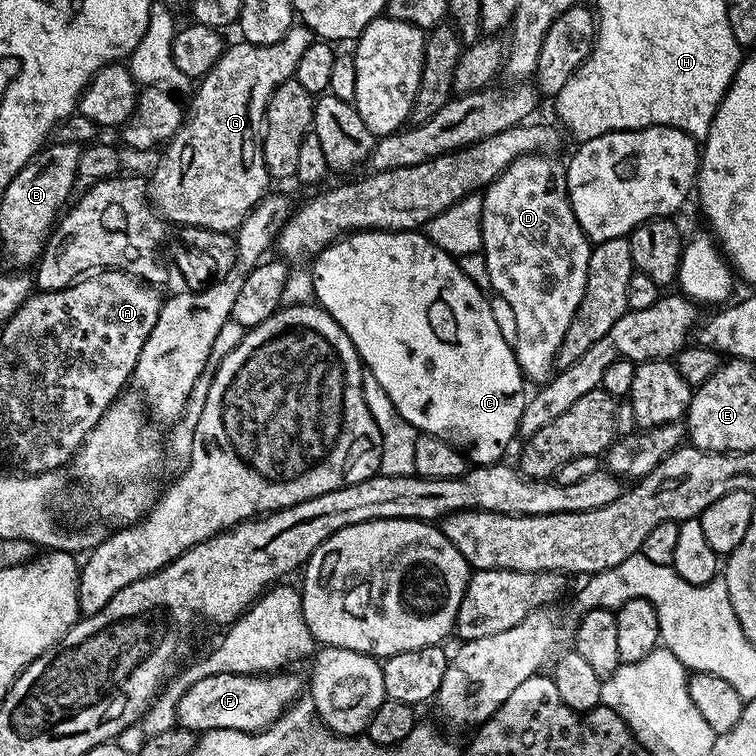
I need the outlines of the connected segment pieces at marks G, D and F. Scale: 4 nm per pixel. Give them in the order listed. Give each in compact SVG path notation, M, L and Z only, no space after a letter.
M294 26L286 34L286 38L282 38L282 42L274 42L270 46L237 42L233 48L232 45L225 47L224 57L199 81L192 108L190 104L190 115L159 153L160 161L152 172L152 184L150 180L147 185L152 206L165 221L172 223L173 220L176 226L189 224L195 228L209 228L232 234L254 211L256 205L269 195L270 177L262 154L264 112L268 109L274 90L278 90L282 82L295 77L298 58L306 54L306 49L313 42L311 29Z
M533 154L523 156L514 161L511 166L499 176L494 183L483 189L482 195L482 257L484 256L484 268L488 271L488 280L492 283L492 292L497 296L506 298L506 302L510 302L510 306L514 309L514 318L518 325L518 338L514 345L516 353L516 362L521 372L529 381L533 380L533 385L539 386L548 383L554 375L556 368L556 355L562 346L562 338L566 338L566 330L570 330L570 322L574 318L574 314L578 310L578 306L582 302L582 294L586 290L586 278L588 277L588 263L590 262L590 254L593 245L590 243L588 236L582 230L582 226L578 222L578 218L574 214L574 210L570 204L568 197L568 170L563 163L556 161L557 157L552 154Z
M277 670L271 674L240 675L211 674L202 678L178 700L176 724L197 734L210 730L242 730L263 732L277 718L301 699L300 680L292 670Z

